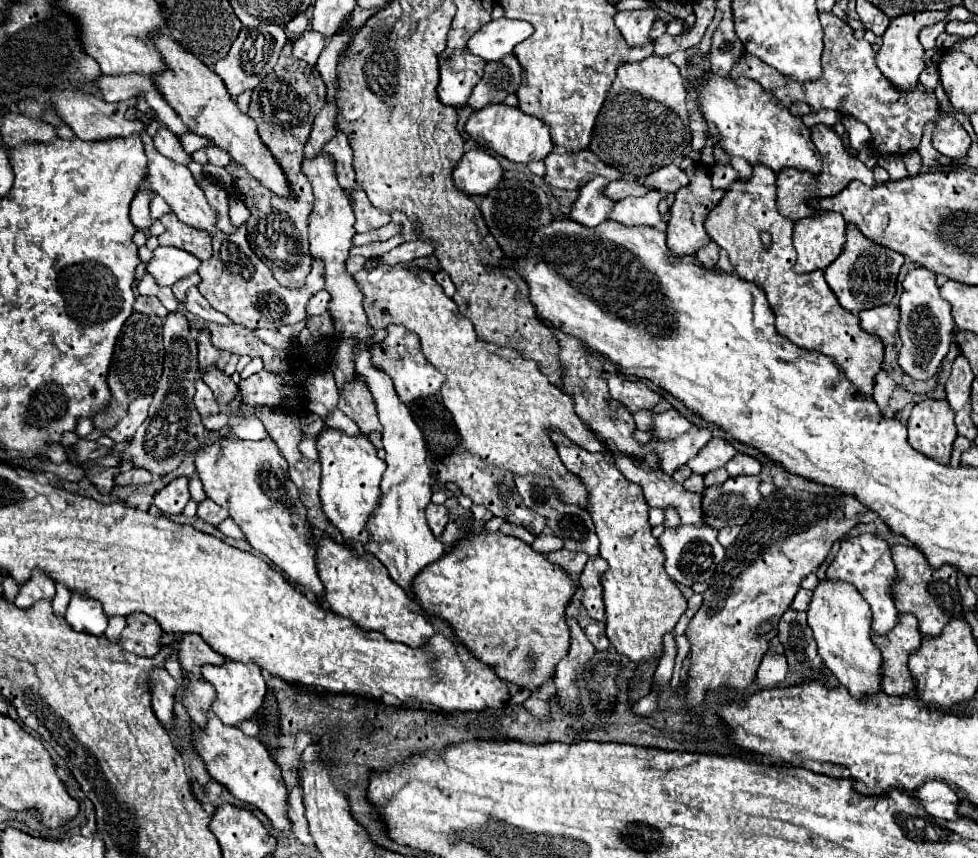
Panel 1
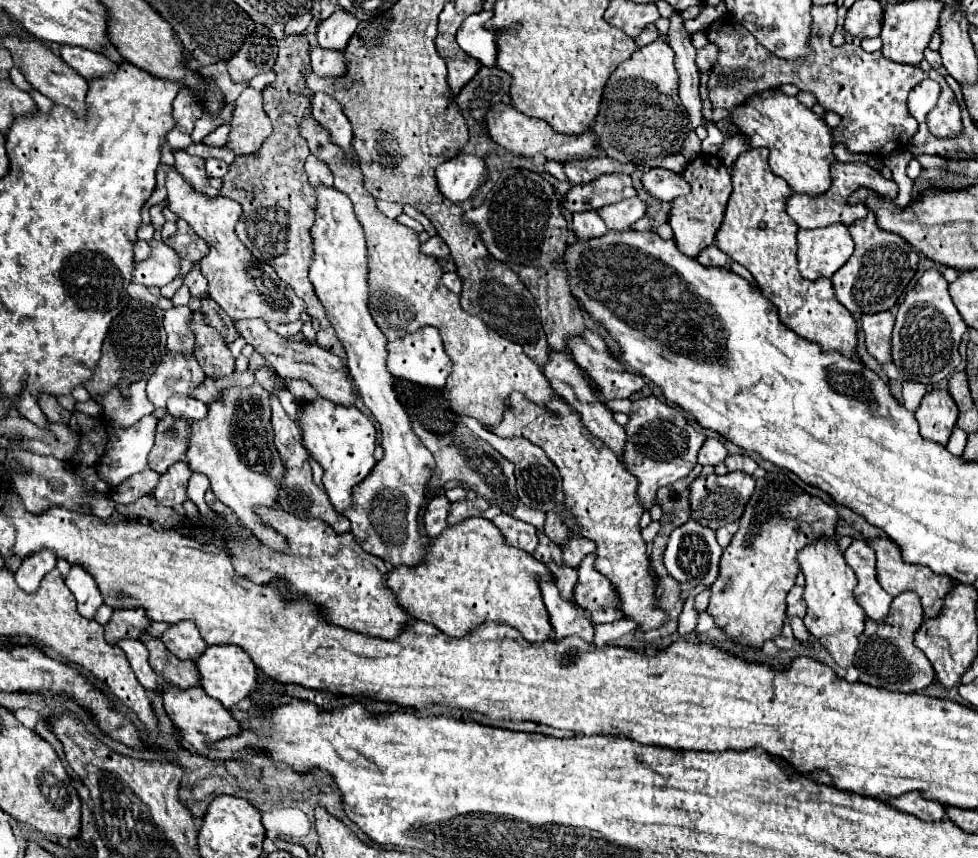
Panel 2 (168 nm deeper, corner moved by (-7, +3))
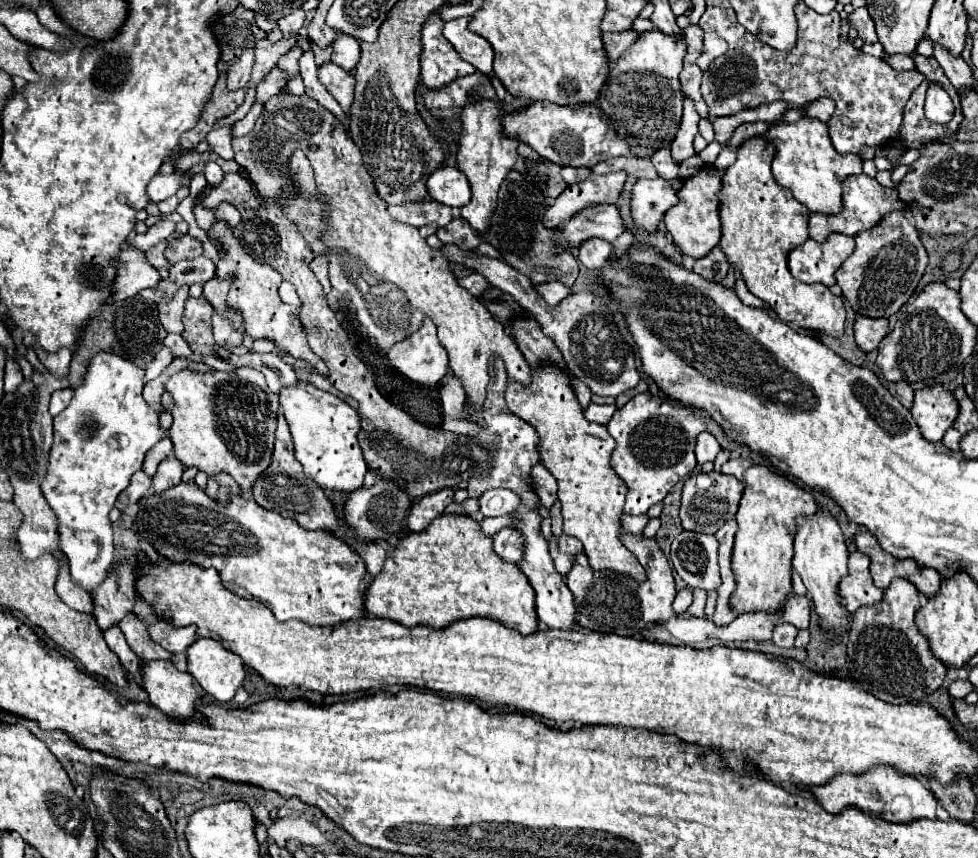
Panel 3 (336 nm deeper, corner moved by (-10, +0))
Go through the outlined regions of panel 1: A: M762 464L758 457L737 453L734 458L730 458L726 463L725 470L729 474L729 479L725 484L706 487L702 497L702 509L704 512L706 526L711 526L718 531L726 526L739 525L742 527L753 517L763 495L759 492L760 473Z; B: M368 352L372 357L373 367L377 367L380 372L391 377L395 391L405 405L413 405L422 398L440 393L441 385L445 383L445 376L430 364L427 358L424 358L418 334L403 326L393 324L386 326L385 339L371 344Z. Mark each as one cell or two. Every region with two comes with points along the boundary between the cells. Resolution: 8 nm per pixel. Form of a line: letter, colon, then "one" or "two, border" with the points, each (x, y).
A: two, border (730, 477), (735, 475), (757, 475), (759, 477)
B: one

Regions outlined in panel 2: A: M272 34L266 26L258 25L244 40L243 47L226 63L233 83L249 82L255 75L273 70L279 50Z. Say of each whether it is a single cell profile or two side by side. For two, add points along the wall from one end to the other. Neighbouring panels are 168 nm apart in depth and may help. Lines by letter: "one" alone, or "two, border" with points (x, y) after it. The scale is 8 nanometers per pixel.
A: one

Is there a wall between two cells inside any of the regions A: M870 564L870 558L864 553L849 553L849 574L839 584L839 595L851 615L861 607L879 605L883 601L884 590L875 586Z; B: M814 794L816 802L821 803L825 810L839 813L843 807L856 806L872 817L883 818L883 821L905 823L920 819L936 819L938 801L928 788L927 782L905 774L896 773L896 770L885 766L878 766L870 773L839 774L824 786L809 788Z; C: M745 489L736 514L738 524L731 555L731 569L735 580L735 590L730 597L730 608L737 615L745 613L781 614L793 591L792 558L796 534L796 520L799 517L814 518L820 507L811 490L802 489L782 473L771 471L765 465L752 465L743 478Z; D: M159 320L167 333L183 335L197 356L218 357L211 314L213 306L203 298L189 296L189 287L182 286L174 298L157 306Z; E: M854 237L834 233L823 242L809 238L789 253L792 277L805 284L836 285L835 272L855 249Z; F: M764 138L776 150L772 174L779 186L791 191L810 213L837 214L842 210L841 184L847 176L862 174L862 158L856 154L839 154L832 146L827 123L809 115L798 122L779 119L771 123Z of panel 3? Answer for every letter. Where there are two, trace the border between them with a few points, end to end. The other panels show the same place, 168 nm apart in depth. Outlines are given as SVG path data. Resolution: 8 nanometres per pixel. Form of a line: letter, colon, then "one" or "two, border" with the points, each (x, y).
A: one
B: one
C: one
D: two, border (190, 297), (184, 302), (181, 316), (183, 334)
E: one
F: one

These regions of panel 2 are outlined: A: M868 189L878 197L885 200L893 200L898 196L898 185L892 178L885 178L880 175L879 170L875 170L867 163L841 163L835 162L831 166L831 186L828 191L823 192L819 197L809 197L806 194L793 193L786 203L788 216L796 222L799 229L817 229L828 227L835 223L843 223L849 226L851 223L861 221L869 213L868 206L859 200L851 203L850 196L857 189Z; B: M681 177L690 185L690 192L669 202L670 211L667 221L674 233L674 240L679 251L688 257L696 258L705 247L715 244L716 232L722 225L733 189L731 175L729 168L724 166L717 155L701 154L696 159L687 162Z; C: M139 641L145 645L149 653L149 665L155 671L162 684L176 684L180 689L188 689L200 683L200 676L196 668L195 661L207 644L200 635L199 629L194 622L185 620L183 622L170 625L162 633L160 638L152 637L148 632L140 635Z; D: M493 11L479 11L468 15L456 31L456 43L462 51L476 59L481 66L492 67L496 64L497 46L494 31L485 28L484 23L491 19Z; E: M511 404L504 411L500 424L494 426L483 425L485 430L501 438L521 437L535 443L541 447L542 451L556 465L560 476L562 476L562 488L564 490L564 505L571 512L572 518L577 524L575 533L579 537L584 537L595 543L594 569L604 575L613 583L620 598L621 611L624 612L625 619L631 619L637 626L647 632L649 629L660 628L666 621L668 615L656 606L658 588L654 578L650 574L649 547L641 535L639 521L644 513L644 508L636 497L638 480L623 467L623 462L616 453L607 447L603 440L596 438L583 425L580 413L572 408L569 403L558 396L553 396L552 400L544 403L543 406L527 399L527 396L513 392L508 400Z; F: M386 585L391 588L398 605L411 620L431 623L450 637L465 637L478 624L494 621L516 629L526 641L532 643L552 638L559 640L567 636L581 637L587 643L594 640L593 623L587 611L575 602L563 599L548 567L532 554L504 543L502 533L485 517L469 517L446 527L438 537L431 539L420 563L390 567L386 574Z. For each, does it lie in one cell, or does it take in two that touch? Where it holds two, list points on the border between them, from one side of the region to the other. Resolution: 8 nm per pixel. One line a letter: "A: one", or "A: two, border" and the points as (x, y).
A: one
B: one
C: two, border (159, 638), (179, 658), (191, 659), (194, 662)
D: one
E: one
F: two, border (552, 580), (540, 579), (537, 584), (551, 624), (552, 633), (555, 637)

